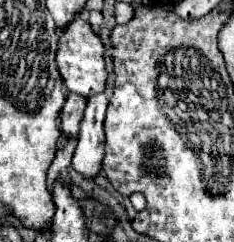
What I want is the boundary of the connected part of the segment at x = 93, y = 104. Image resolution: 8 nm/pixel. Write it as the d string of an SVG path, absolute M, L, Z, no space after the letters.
M91 95L87 99L87 107L83 113L83 119L79 123L79 141L73 153L73 167L75 171L83 173L85 177L95 177L101 169L103 159L103 121L105 121L105 109L107 109L107 95Z

